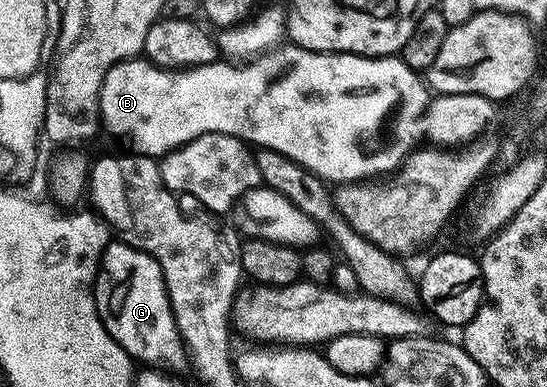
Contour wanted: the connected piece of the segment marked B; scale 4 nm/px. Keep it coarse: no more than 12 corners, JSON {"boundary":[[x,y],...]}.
{"boundary":[[283,46],[105,74],[102,127],[201,134],[341,185],[394,173],[432,99],[398,55]]}

